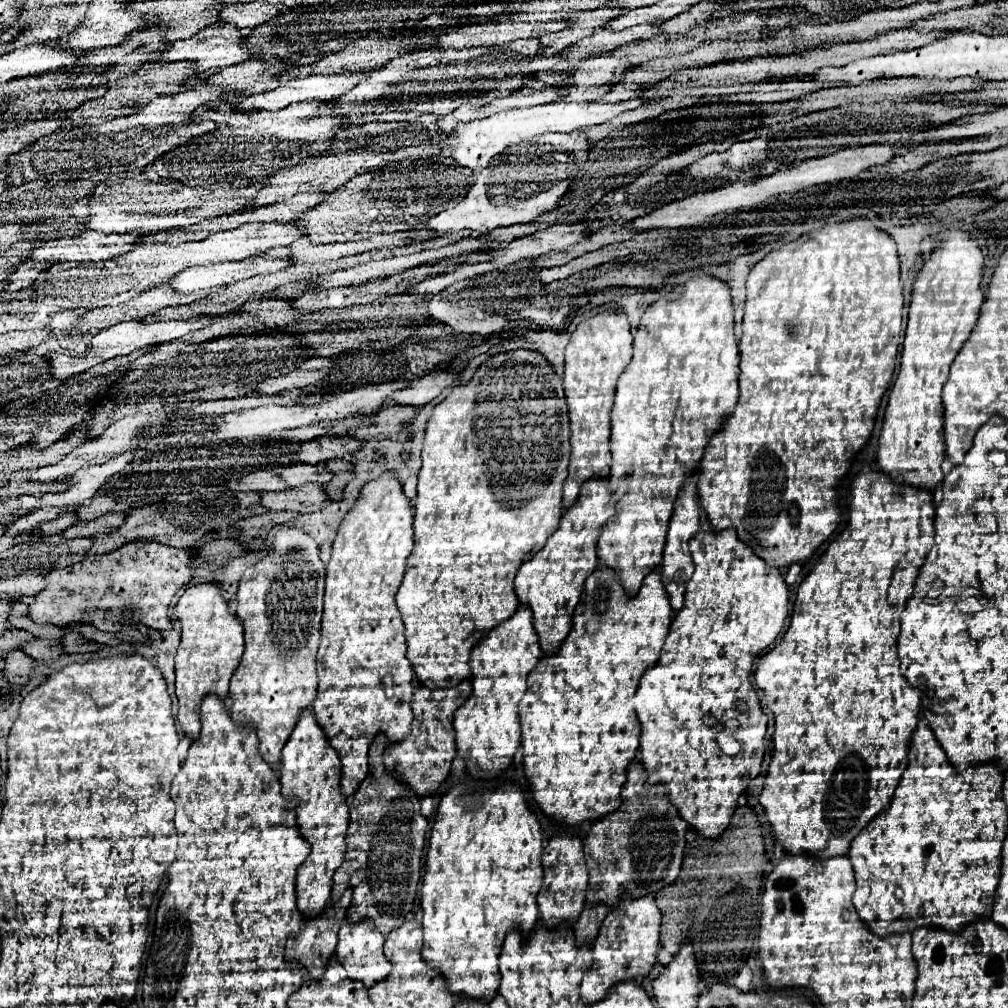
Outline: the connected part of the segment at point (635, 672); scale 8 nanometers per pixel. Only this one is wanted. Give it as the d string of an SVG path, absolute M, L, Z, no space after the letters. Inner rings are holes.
M601 563L587 577L567 639L555 653L539 659L527 677L527 691L519 703L525 775L535 801L547 817L567 825L579 825L583 821L595 821L621 805L625 769L635 759L641 731L631 699L643 671L657 663L671 619L673 609L661 581L661 571L651 571L637 595L627 595L619 573ZM593 617L601 619L601 625L599 631L589 633L587 621Z

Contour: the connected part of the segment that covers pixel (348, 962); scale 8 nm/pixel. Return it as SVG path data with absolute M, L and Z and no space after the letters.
M345 919L343 927L339 929L339 943L335 955L351 979L361 981L365 987L371 987L371 983L377 983L379 979L385 979L391 973L391 963L383 953L383 943L385 943L385 935L375 929L373 919L363 919L357 923Z

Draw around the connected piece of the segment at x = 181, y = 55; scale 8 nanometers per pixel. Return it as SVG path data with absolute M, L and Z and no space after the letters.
M205 27L201 29L197 35L189 37L189 39L181 39L181 41L175 41L167 47L167 51L155 51L151 53L151 59L153 63L155 61L189 61L195 65L195 69L199 73L203 71L209 71L209 69L221 69L221 67L229 67L229 65L235 65L235 63L243 63L251 57L249 51L241 49L239 47L239 41L245 37L243 31L239 31L237 27Z

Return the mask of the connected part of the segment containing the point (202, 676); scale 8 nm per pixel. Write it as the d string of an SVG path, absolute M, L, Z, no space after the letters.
M215 581L187 587L185 593L179 597L177 605L173 607L173 617L181 625L181 643L175 655L175 675L177 675L175 687L177 687L177 701L179 701L177 719L185 735L195 739L195 735L199 735L199 699L203 699L207 691L215 691L217 695L223 695L223 699L229 695L231 671L239 665L239 659L243 655L243 623L235 613L229 611L227 601L221 595L221 585Z

